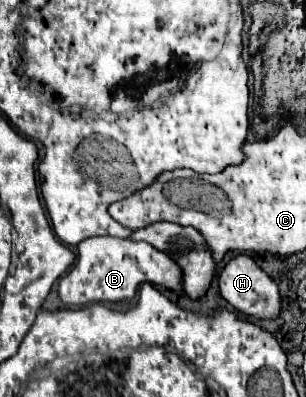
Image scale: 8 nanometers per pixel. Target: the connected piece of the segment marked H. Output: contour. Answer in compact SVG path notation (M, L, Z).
M238 254L226 262L226 266L218 274L220 294L240 312L254 318L274 318L280 312L280 294L278 284L248 256Z

